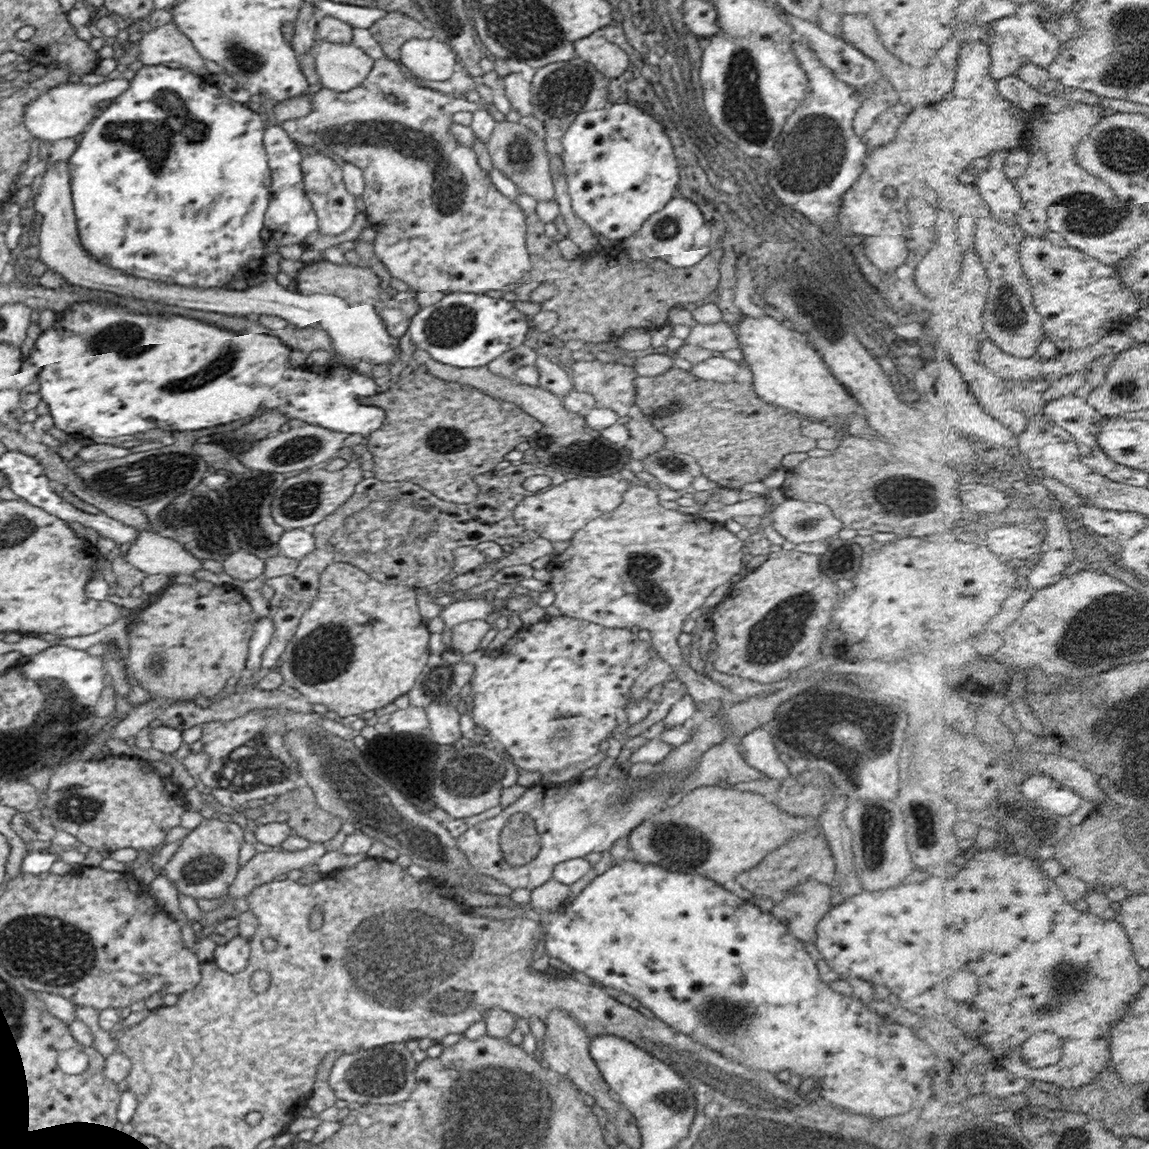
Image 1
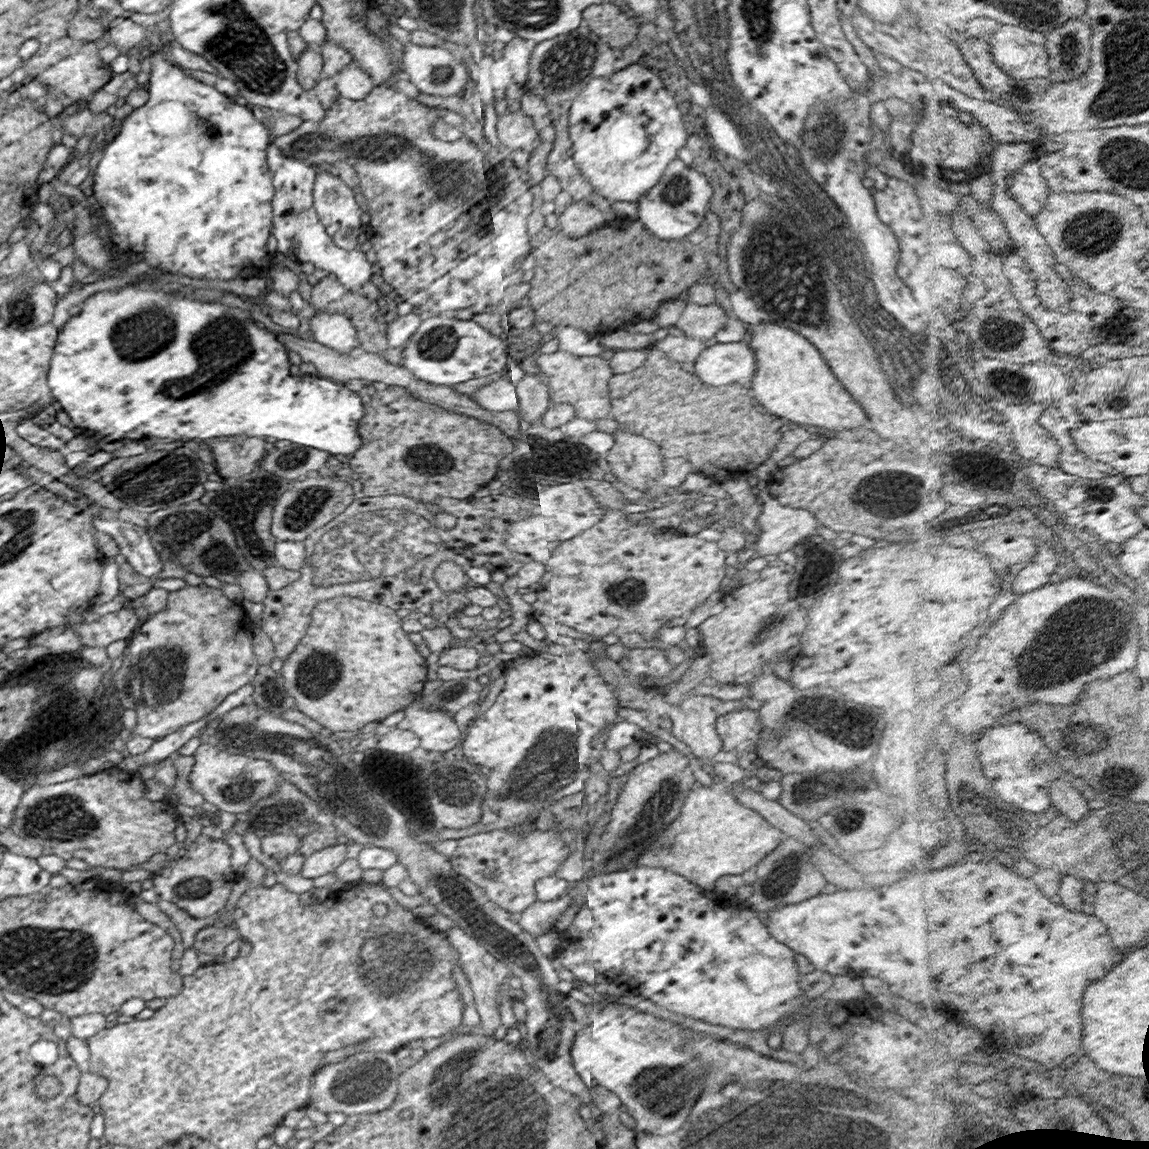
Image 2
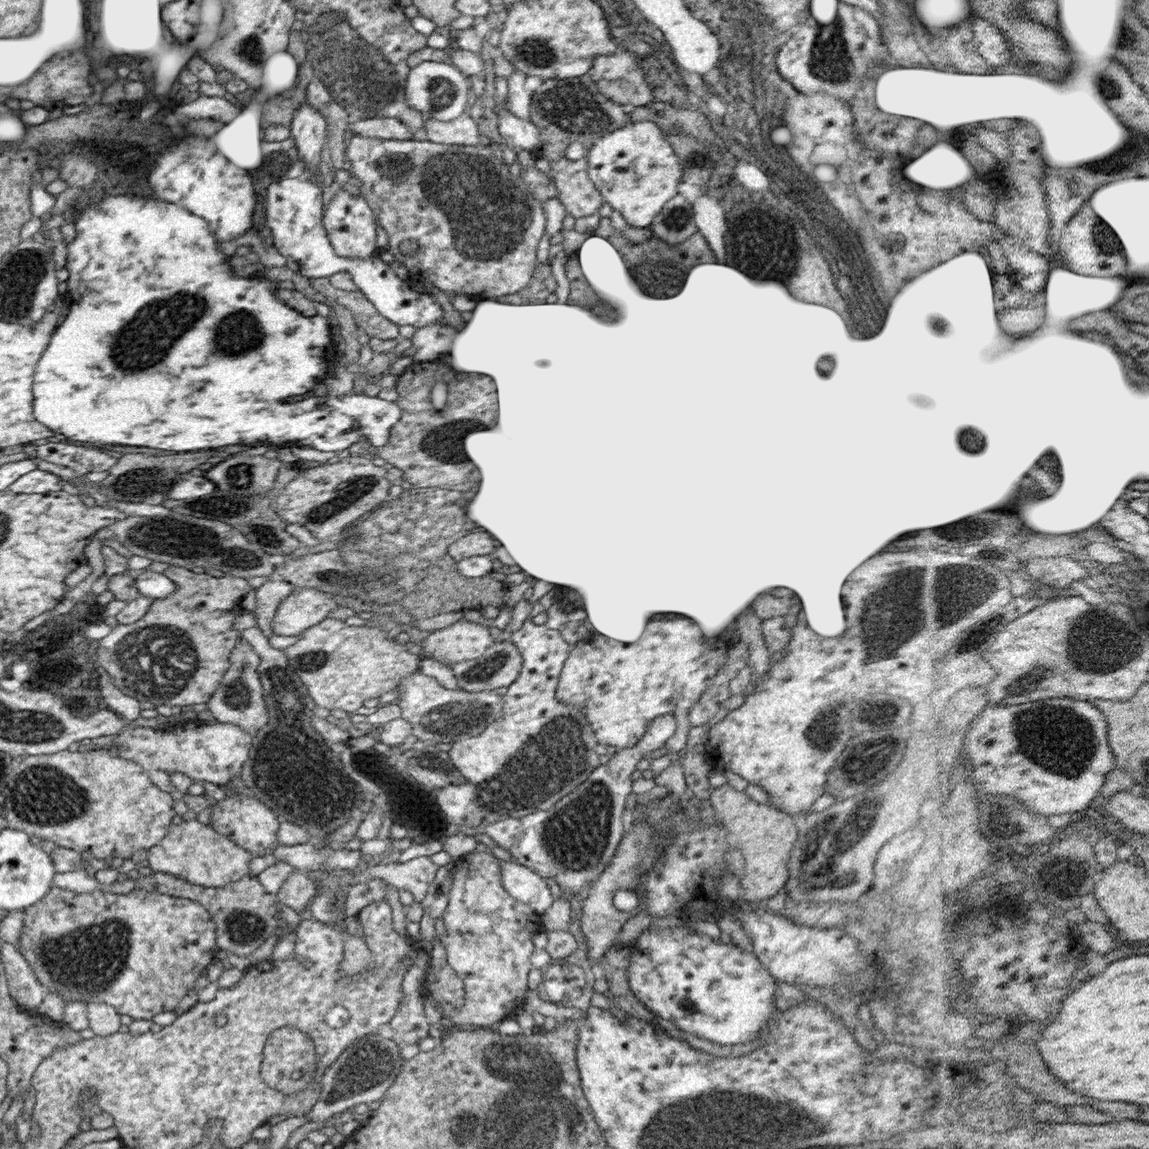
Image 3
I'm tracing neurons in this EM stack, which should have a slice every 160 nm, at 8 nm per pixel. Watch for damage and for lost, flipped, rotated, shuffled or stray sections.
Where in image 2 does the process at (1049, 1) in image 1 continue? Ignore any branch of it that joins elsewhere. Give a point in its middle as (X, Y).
(1072, 48)

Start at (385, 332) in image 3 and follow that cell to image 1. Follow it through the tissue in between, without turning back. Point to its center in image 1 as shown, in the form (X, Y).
(365, 292)

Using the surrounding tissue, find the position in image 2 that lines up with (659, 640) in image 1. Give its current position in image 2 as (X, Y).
(639, 653)

